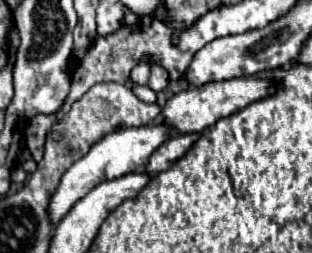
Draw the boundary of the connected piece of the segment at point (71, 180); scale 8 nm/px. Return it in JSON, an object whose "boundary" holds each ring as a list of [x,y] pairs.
{"boundary":[[[152,125],[152,127],[132,127],[132,129],[118,129],[114,133],[108,133],[104,139],[100,139],[92,149],[78,159],[64,175],[62,181],[52,195],[48,203],[48,219],[50,223],[58,223],[76,201],[86,197],[98,183],[118,179],[128,173],[142,173],[148,157],[170,137],[170,127],[166,125]]]}

